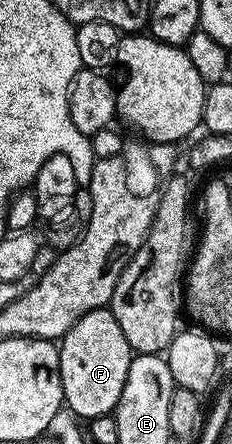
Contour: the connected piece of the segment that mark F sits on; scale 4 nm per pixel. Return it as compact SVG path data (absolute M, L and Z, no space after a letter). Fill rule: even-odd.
M107 307L85 313L66 331L58 348L65 407L83 421L112 414L121 389L125 389L125 377L133 358L129 341L125 341L125 333L117 325L117 317Z

